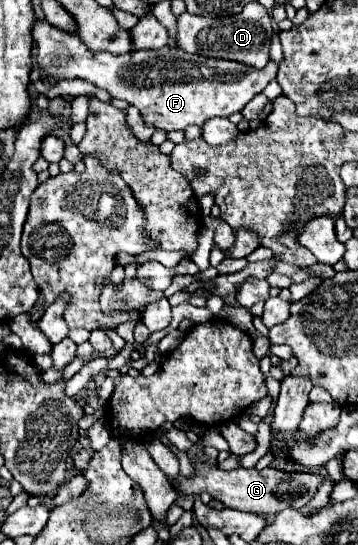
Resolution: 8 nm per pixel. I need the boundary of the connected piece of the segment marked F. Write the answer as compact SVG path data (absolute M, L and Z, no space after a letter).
M36 22L32 28L36 44L36 62L56 80L82 78L106 90L112 98L120 98L140 110L146 126L164 132L184 130L190 124L204 126L214 116L230 116L240 112L270 80L276 78L278 66L268 62L264 70L254 70L240 62L216 60L196 54L186 54L180 48L164 46L160 50L136 50L122 56L110 52L92 52L76 34L56 30L48 22Z

